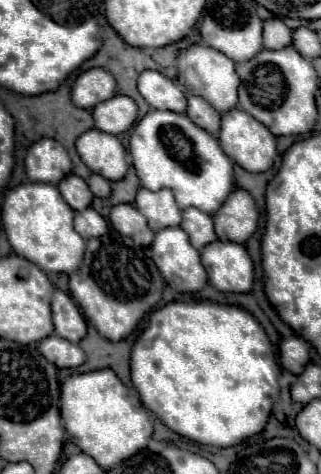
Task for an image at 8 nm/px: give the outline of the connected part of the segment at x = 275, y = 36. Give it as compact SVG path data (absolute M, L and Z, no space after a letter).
M279 18L265 20L265 26L263 26L263 46L267 50L285 48L285 46L291 44L291 34L293 34L293 30L287 28Z

